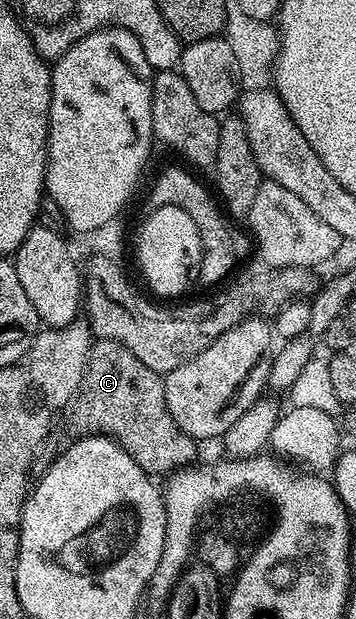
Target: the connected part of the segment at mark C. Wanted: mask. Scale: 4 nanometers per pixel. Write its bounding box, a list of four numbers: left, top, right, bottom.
[70,340,198,475]

